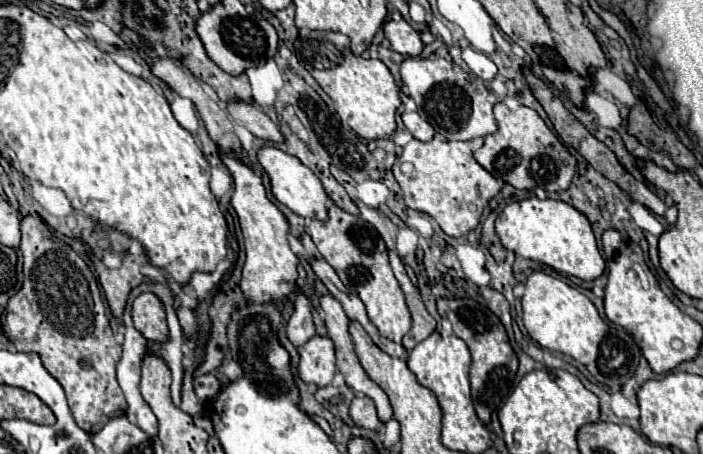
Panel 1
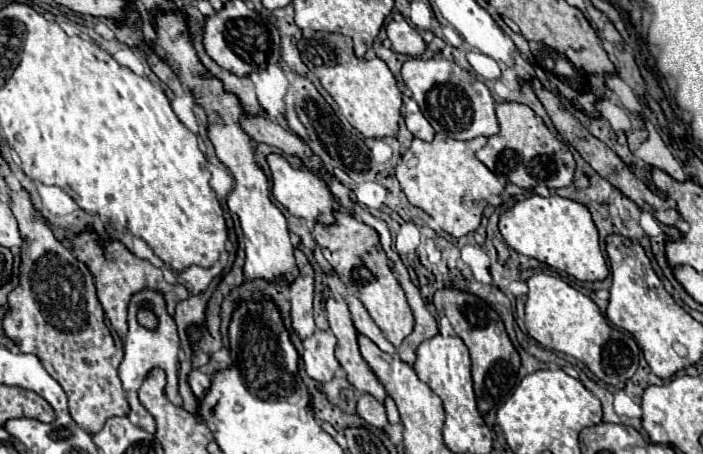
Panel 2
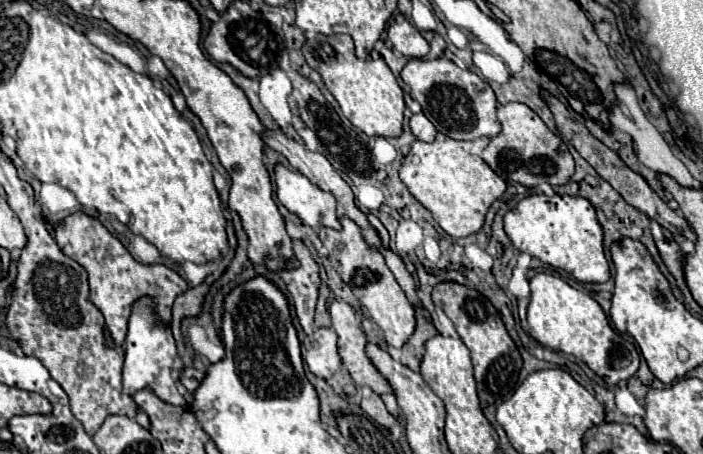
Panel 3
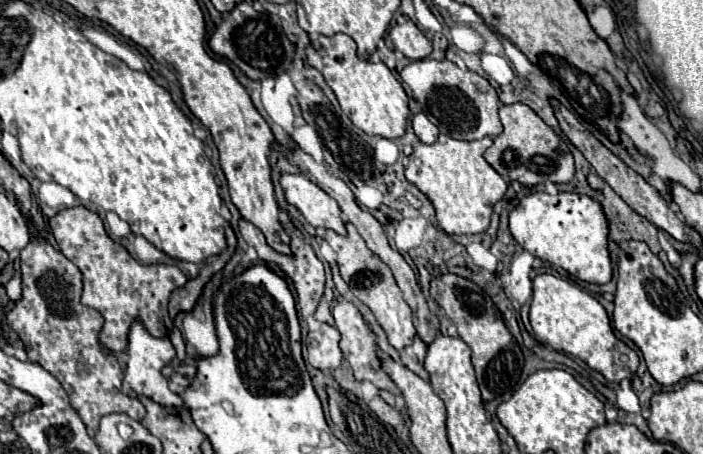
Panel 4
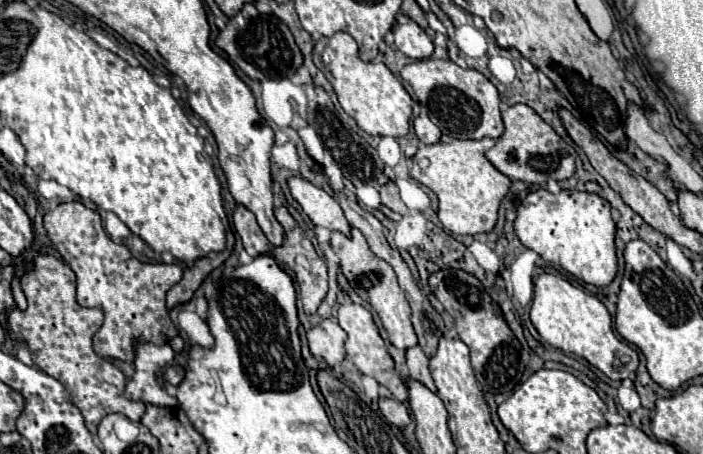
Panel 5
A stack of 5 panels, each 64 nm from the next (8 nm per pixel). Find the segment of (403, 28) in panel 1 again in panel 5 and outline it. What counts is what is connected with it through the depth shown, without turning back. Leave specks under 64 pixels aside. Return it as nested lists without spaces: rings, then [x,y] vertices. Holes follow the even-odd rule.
[[[412,20],[394,28],[394,44],[400,52],[404,52],[408,58],[414,58],[414,60],[428,58],[434,52],[432,40]]]

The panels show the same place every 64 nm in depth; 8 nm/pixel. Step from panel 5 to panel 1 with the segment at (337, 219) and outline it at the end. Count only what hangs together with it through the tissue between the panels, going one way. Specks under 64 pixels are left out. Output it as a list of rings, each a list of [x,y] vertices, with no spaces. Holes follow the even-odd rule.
[[[262,146],[258,150],[258,162],[266,170],[266,174],[270,176],[270,186],[272,186],[270,190],[272,190],[272,194],[274,194],[274,198],[278,202],[282,202],[292,212],[296,212],[298,216],[304,216],[308,220],[310,218],[318,218],[318,220],[328,218],[328,212],[326,212],[328,196],[326,196],[326,192],[322,188],[322,182],[318,180],[318,176],[308,166],[304,166],[298,158],[282,152],[276,146]]]

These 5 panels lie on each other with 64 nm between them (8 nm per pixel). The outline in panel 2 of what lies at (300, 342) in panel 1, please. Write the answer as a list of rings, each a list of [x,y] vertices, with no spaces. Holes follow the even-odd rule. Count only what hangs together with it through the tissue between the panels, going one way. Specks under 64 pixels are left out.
[[[296,248],[296,264],[300,270],[300,276],[292,282],[286,284],[288,294],[290,294],[290,304],[292,304],[292,330],[300,336],[300,340],[308,338],[314,334],[314,318],[312,318],[312,298],[314,298],[314,272],[304,256],[302,250]]]

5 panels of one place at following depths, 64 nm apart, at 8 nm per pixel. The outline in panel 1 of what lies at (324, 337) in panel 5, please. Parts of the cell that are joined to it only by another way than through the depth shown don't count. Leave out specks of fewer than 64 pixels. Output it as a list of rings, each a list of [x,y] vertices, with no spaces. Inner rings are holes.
[[[314,336],[300,350],[298,376],[304,384],[316,384],[318,388],[328,386],[336,374],[334,366],[334,344],[330,338]]]

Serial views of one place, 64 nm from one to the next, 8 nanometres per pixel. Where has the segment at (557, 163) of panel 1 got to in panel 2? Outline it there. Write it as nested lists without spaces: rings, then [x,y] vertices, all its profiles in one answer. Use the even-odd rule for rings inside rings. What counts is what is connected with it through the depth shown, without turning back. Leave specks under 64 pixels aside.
[[[500,102],[496,104],[496,118],[500,132],[488,138],[488,144],[476,152],[476,158],[496,176],[506,178],[508,182],[520,188],[534,188],[546,184],[552,188],[566,188],[572,184],[576,162],[572,152],[564,142],[560,142],[542,122],[542,118],[524,104]]]

